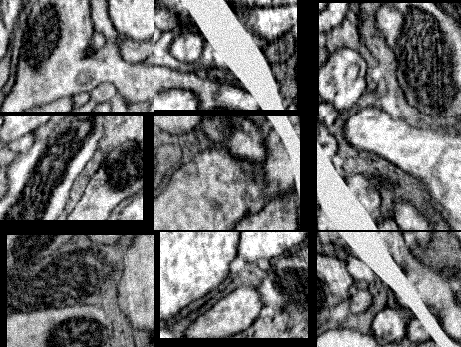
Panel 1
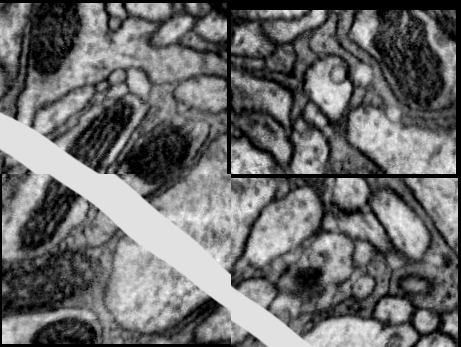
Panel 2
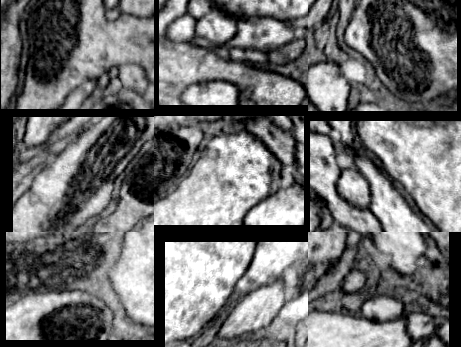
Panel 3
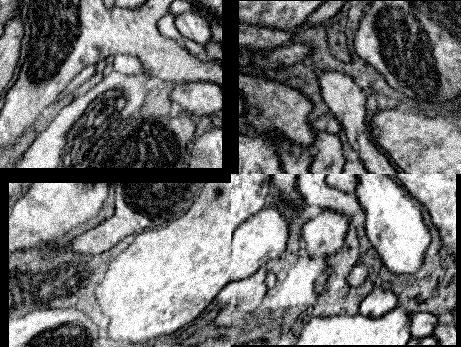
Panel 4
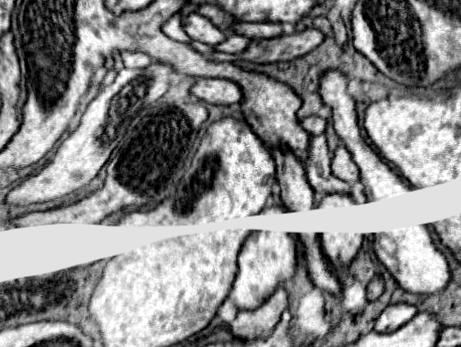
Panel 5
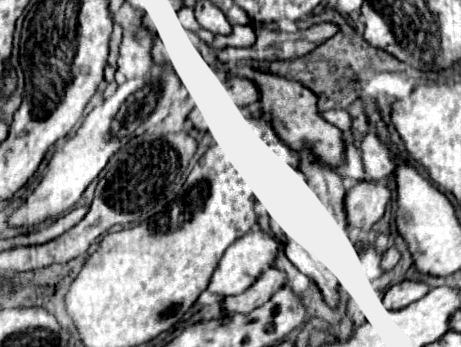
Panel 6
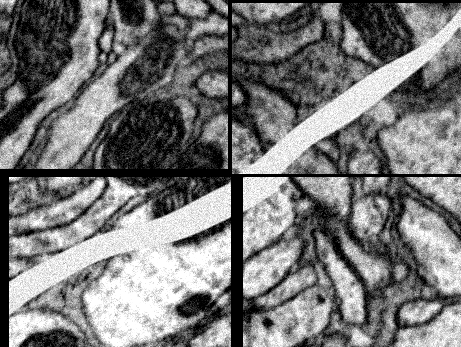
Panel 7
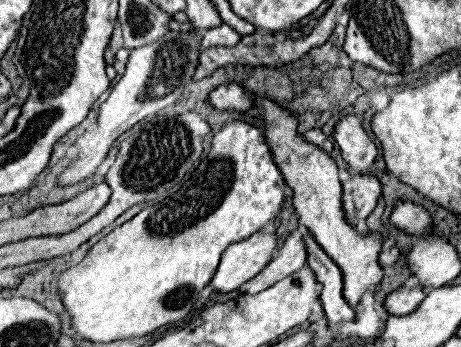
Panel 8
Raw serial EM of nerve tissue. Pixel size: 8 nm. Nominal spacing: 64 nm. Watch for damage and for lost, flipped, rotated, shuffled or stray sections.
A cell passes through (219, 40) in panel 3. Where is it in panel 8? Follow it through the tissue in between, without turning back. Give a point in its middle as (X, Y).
(201, 14)

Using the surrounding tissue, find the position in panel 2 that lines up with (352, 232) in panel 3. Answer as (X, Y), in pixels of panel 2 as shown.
(364, 232)

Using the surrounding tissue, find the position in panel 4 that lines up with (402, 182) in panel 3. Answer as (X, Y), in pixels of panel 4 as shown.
(406, 172)

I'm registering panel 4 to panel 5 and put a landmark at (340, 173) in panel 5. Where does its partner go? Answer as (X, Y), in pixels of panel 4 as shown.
(339, 177)

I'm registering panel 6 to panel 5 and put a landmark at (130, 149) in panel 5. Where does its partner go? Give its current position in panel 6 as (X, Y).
(117, 177)

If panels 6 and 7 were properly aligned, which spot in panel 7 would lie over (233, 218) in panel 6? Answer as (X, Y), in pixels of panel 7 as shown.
(271, 219)

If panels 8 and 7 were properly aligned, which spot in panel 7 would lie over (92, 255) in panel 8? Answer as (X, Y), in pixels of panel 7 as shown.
(106, 266)

